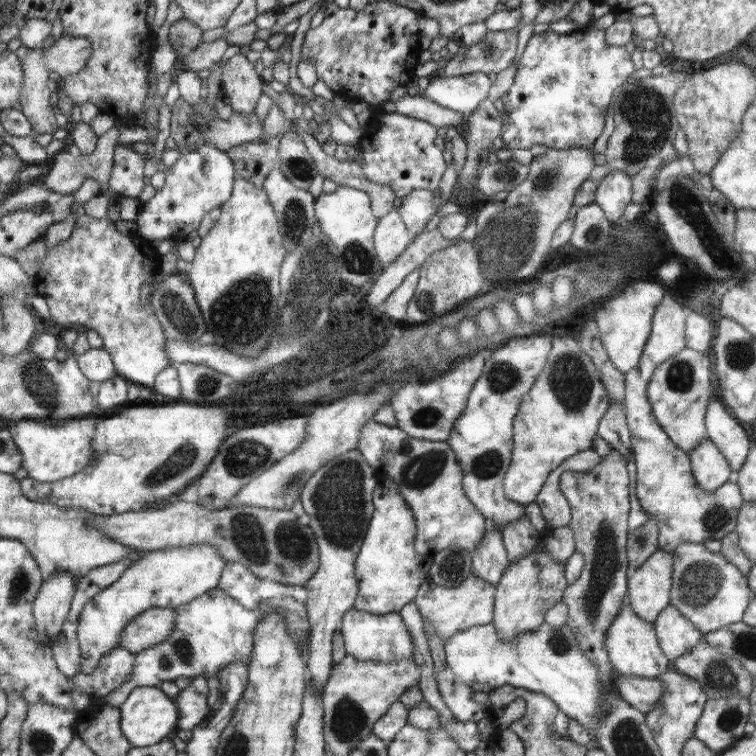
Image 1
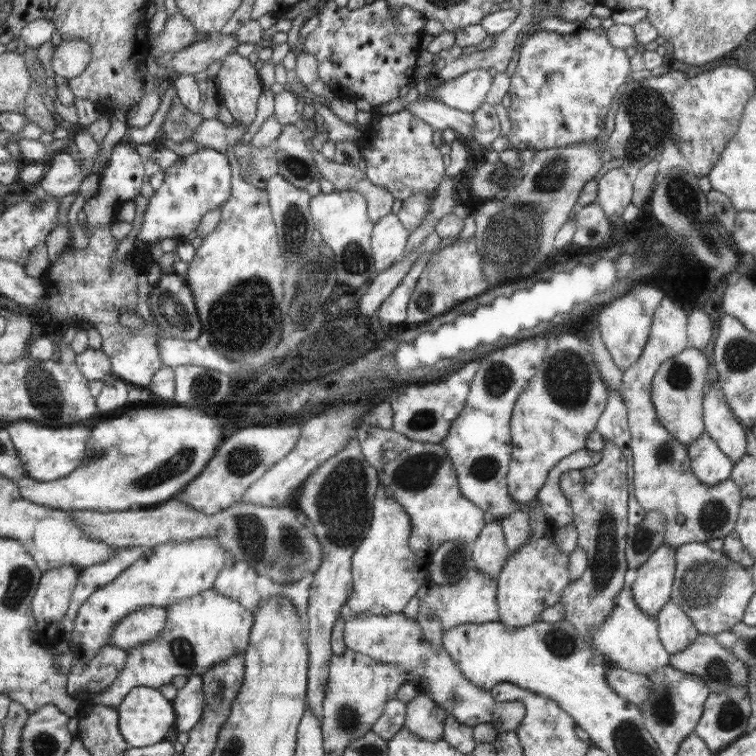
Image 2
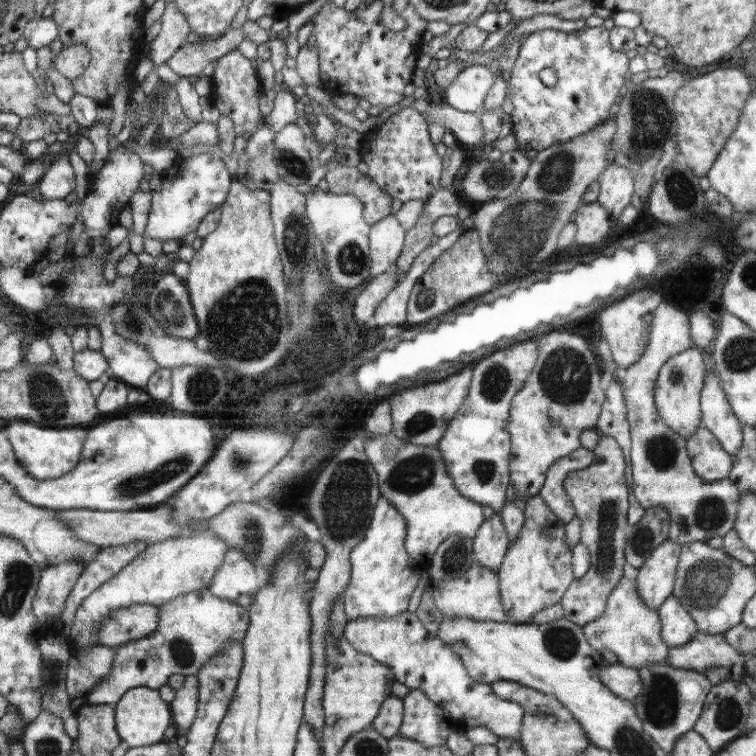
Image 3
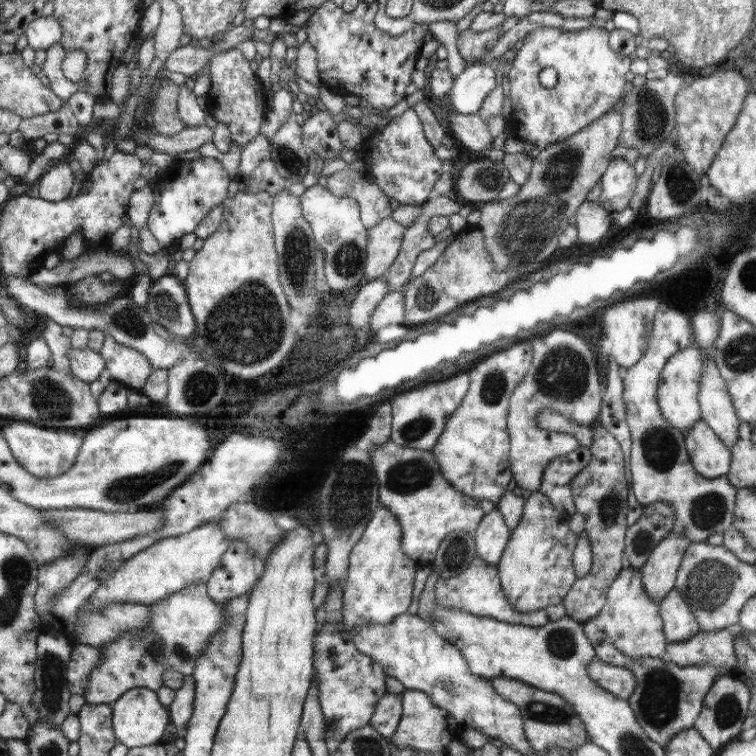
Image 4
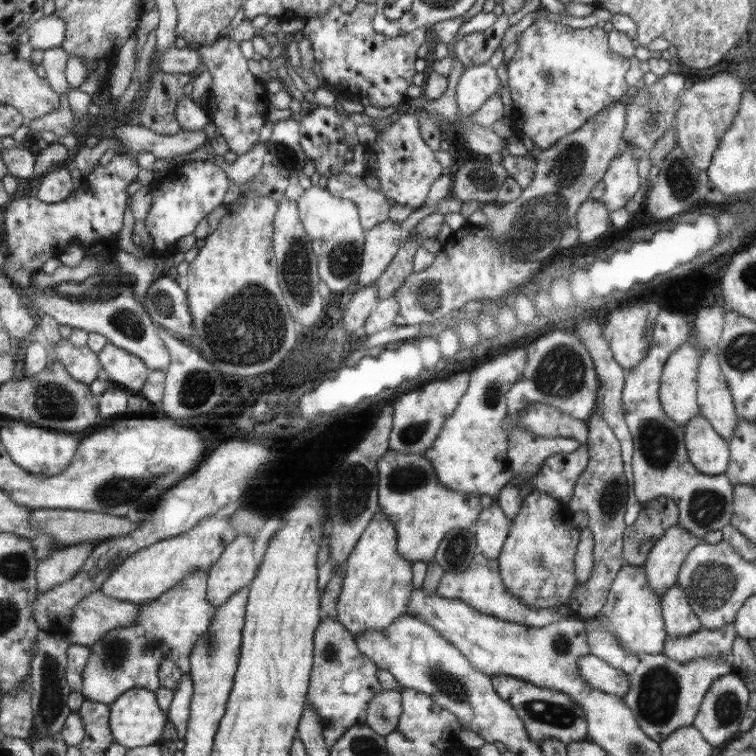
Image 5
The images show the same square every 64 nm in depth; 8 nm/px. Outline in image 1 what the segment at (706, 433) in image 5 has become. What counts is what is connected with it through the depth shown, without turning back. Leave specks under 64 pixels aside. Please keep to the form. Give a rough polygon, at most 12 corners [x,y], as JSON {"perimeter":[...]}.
{"perimeter":[[709,438],[687,454],[691,474],[715,492],[733,480],[727,460]]}

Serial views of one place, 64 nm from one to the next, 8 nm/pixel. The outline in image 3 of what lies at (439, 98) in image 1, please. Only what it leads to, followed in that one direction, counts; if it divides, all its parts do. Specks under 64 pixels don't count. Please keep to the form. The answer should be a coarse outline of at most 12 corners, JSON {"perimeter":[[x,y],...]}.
{"perimeter":[[467,66],[441,96],[477,114],[495,84],[489,66]]}

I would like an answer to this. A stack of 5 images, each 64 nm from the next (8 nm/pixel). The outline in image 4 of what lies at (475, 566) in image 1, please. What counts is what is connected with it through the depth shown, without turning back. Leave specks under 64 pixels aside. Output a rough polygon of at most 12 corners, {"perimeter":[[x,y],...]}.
{"perimeter":[[495,508],[479,522],[475,556],[499,564],[511,528]]}

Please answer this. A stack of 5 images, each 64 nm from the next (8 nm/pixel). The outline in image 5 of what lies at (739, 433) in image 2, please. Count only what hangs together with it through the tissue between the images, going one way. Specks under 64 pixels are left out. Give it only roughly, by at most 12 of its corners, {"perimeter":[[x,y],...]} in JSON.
{"perimeter":[[703,348],[701,418],[729,442],[741,418],[715,350]]}

